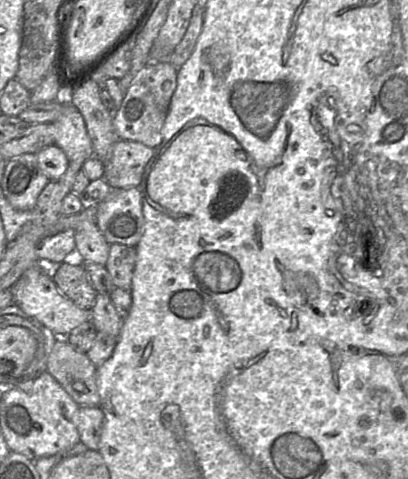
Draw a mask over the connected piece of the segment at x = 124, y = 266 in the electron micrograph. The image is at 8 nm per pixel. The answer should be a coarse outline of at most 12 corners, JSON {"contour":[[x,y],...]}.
{"contour":[[110,244],[105,267],[115,287],[131,292],[136,247]]}

